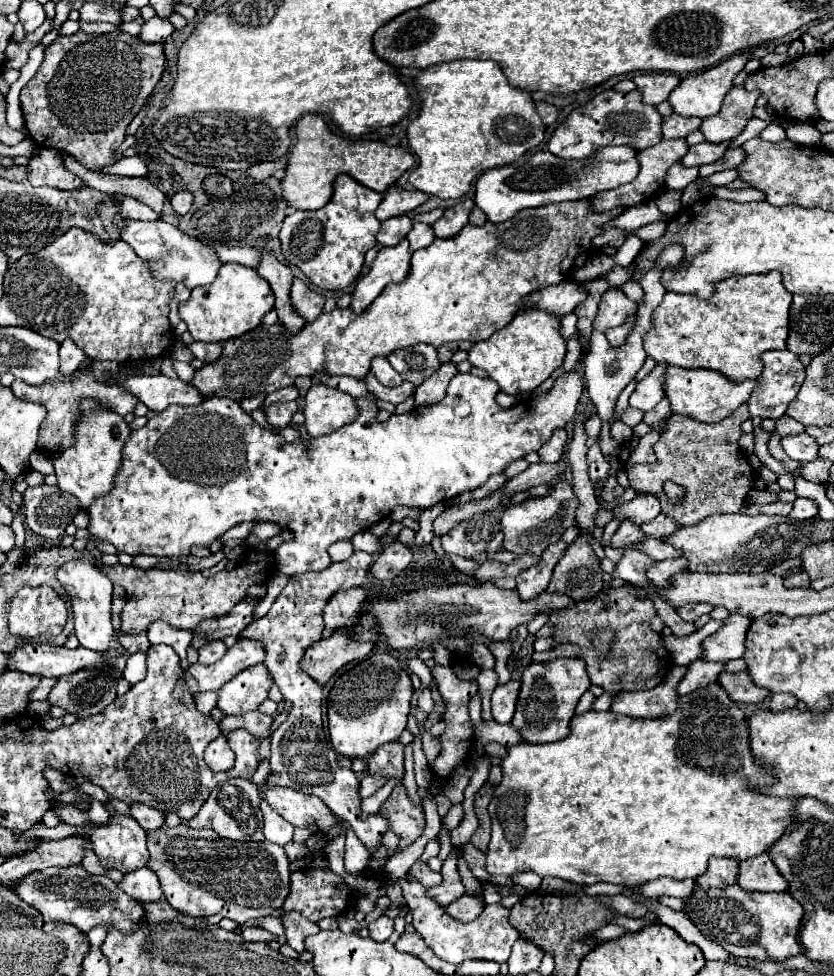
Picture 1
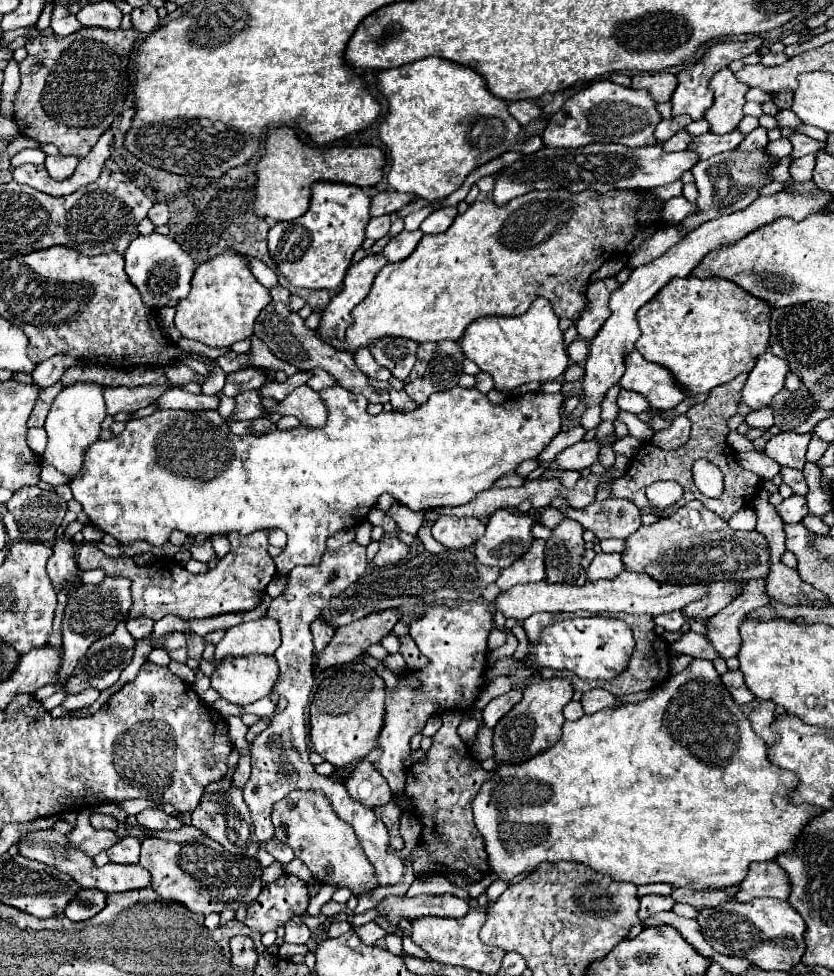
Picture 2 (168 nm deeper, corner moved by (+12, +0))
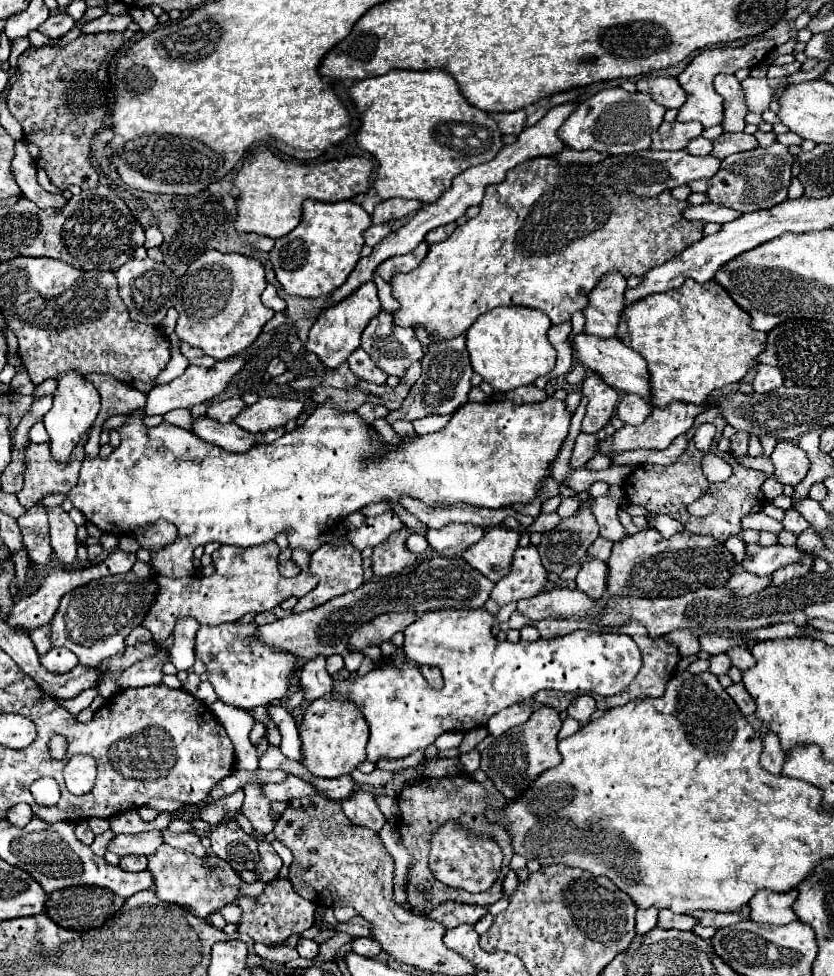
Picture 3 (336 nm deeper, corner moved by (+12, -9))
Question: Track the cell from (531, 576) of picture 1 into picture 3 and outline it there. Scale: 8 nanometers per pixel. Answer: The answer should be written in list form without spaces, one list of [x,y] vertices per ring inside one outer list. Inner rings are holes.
[[[535,546],[517,548],[513,554],[511,572],[495,584],[491,598],[499,606],[505,606],[509,602],[535,596],[545,584],[547,570],[541,564],[537,548]]]

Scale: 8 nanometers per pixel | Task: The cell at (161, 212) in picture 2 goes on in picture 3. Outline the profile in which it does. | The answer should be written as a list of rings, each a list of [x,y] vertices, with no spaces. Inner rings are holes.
[[[151,226],[151,228],[147,228],[147,232],[145,232],[145,248],[149,250],[149,248],[157,248],[157,246],[161,246],[161,240],[163,238],[163,234],[159,232],[159,228],[157,226]]]

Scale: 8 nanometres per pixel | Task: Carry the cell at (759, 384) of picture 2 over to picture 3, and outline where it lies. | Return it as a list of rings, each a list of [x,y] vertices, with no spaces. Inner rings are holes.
[[[757,364],[757,376],[753,380],[755,392],[771,392],[783,384],[783,374],[775,366]]]

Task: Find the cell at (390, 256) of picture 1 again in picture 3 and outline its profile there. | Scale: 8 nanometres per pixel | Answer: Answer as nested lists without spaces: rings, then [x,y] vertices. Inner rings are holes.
[[[365,282],[355,294],[351,294],[349,298],[345,298],[343,302],[327,308],[321,312],[321,316],[317,318],[317,322],[313,324],[311,332],[309,332],[309,340],[305,344],[307,352],[317,354],[317,358],[323,362],[325,368],[337,368],[341,366],[349,354],[359,348],[361,344],[361,332],[365,330],[367,322],[381,310],[379,298],[377,298],[377,286],[373,282]]]

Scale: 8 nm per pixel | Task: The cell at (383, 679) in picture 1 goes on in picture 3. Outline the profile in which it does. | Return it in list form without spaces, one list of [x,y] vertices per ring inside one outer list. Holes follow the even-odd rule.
[[[331,694],[315,700],[303,716],[301,728],[301,764],[313,774],[321,778],[337,778],[341,774],[349,774],[365,760],[365,746],[369,738],[367,722],[363,722],[363,714],[351,706],[351,702],[343,702],[343,698],[331,698]]]

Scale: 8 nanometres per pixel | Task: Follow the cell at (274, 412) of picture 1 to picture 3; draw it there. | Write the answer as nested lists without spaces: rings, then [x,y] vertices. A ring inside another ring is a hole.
[[[241,398],[215,400],[215,402],[211,402],[211,406],[207,408],[207,418],[225,424],[225,422],[231,422],[243,408],[245,408],[245,402],[243,402]]]

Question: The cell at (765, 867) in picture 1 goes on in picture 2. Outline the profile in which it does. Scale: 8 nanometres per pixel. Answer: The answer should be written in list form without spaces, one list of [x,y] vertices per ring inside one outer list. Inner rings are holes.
[[[751,863],[747,877],[739,885],[739,893],[735,895],[737,901],[745,903],[755,897],[789,897],[789,881],[787,875],[773,863]]]

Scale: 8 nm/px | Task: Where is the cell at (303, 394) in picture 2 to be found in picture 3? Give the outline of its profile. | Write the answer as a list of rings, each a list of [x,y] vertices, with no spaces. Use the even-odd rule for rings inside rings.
[[[259,398],[253,406],[245,406],[245,410],[233,420],[239,428],[247,432],[263,432],[295,420],[303,410],[303,402],[287,400],[287,398]]]

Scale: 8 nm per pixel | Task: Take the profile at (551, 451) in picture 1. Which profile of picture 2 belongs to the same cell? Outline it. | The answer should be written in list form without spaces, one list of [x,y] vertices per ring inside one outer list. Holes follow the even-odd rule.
[[[573,427],[571,431],[561,431],[561,433],[557,433],[557,435],[551,439],[551,443],[541,451],[541,455],[539,455],[537,459],[543,461],[543,463],[553,461],[559,451],[563,451],[565,447],[571,447],[571,445],[579,443],[579,441],[583,439],[583,435],[585,435],[585,431],[583,431],[581,427]]]

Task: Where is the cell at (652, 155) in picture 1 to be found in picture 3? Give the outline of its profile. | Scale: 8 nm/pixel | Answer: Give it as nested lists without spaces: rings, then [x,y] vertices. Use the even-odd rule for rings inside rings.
[[[703,136],[693,138],[689,142],[689,146],[687,146],[689,154],[711,154],[711,150],[713,150],[713,142],[707,140],[707,138],[703,138]]]

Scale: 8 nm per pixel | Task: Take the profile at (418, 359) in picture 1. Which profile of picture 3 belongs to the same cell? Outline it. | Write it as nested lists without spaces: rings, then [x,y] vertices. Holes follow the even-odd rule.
[[[381,310],[377,316],[373,316],[367,324],[367,328],[363,330],[361,336],[361,348],[371,356],[371,360],[387,374],[393,376],[403,376],[407,372],[407,368],[423,358],[423,348],[421,342],[417,342],[417,336],[413,332],[413,328],[401,328],[393,322],[393,314]]]

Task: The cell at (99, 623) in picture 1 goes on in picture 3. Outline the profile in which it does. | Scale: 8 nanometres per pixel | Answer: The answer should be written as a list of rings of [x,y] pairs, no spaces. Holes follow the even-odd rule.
[[[61,506],[45,508],[45,512],[49,518],[51,546],[63,564],[71,564],[77,558],[77,542],[75,542],[77,526]]]

